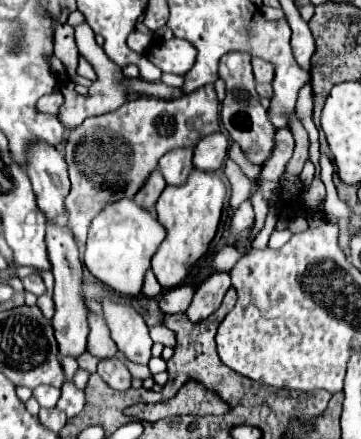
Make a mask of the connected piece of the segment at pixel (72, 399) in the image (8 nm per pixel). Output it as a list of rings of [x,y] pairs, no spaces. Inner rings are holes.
[[[65,381],[61,387],[61,397],[57,401],[57,407],[67,413],[67,417],[75,417],[81,413],[85,405],[85,393],[75,387],[75,383]]]

